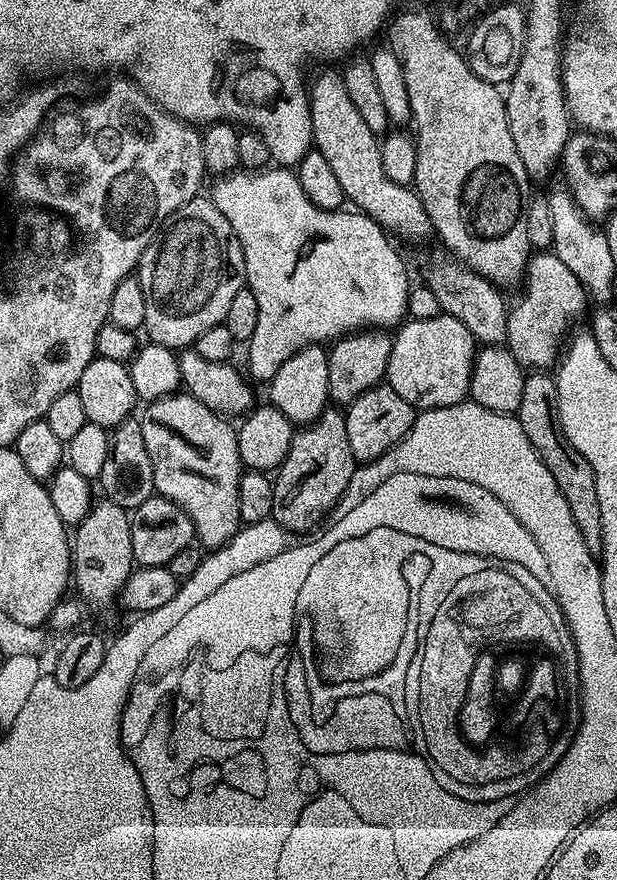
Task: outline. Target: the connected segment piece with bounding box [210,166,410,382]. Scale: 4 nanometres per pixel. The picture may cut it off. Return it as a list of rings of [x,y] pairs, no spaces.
[[[269,166],[259,170],[232,170],[227,174],[221,175],[217,180],[220,181],[213,186],[210,199],[215,204],[216,209],[226,218],[226,222],[230,222],[234,234],[240,240],[240,245],[244,251],[244,278],[246,286],[252,291],[254,298],[258,298],[258,326],[254,326],[254,334],[246,342],[246,348],[248,348],[248,368],[246,367],[246,372],[253,381],[272,381],[274,374],[278,374],[278,366],[282,366],[282,362],[286,362],[286,358],[298,354],[298,350],[302,350],[307,344],[324,346],[329,342],[339,340],[341,336],[346,336],[350,332],[365,328],[388,330],[393,326],[399,325],[405,319],[408,311],[408,290],[410,287],[408,272],[404,269],[404,264],[400,261],[400,256],[396,253],[395,246],[391,244],[393,241],[390,239],[389,233],[385,232],[379,224],[373,222],[369,216],[365,216],[359,210],[348,210],[352,212],[337,210],[331,212],[330,210],[322,210],[318,206],[314,206],[314,202],[310,202],[310,198],[306,198],[306,193],[302,191],[300,179],[297,178],[295,171],[288,166]]]

